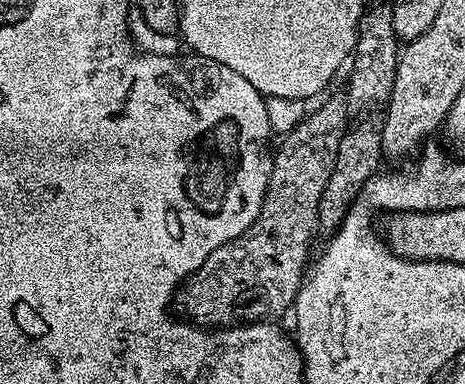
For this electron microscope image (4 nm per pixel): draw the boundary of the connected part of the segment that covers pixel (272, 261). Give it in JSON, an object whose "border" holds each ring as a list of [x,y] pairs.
{"border":[[[337,95],[323,102],[313,113],[308,112],[298,127],[282,138],[281,147],[276,148],[272,156],[269,183],[257,219],[236,239],[217,247],[180,286],[175,301],[188,318],[201,327],[222,328],[243,320],[275,319],[292,308],[305,275],[303,267],[309,243],[318,230],[321,195],[336,166],[337,148],[348,127],[346,103],[342,96]]]}

